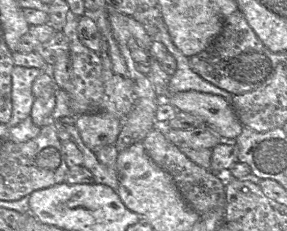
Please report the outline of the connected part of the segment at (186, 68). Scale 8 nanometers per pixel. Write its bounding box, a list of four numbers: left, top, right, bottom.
[152,16,233,101]

